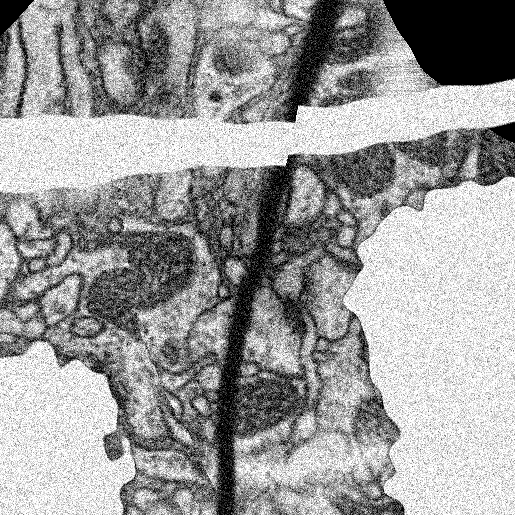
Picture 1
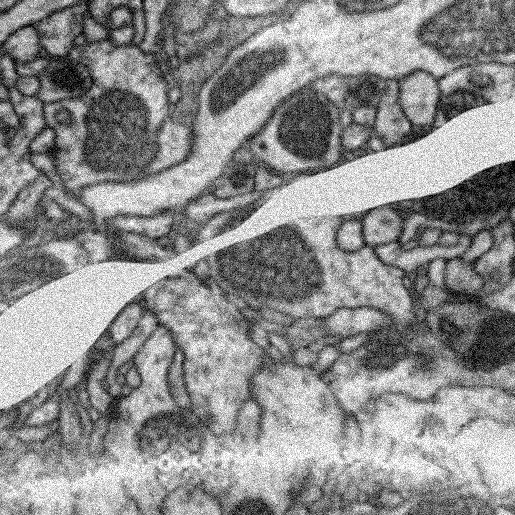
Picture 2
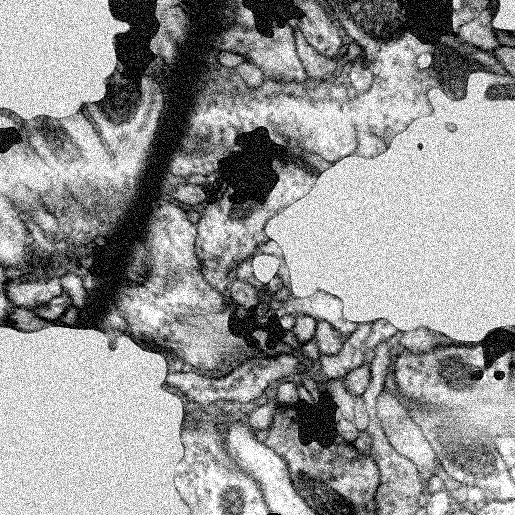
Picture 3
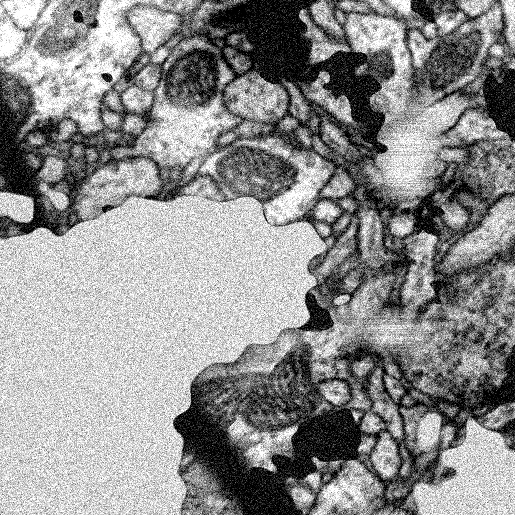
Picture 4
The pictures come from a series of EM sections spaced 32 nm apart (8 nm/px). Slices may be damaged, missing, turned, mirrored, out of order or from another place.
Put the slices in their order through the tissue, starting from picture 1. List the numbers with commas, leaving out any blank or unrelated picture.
1, 3, 4, 2

